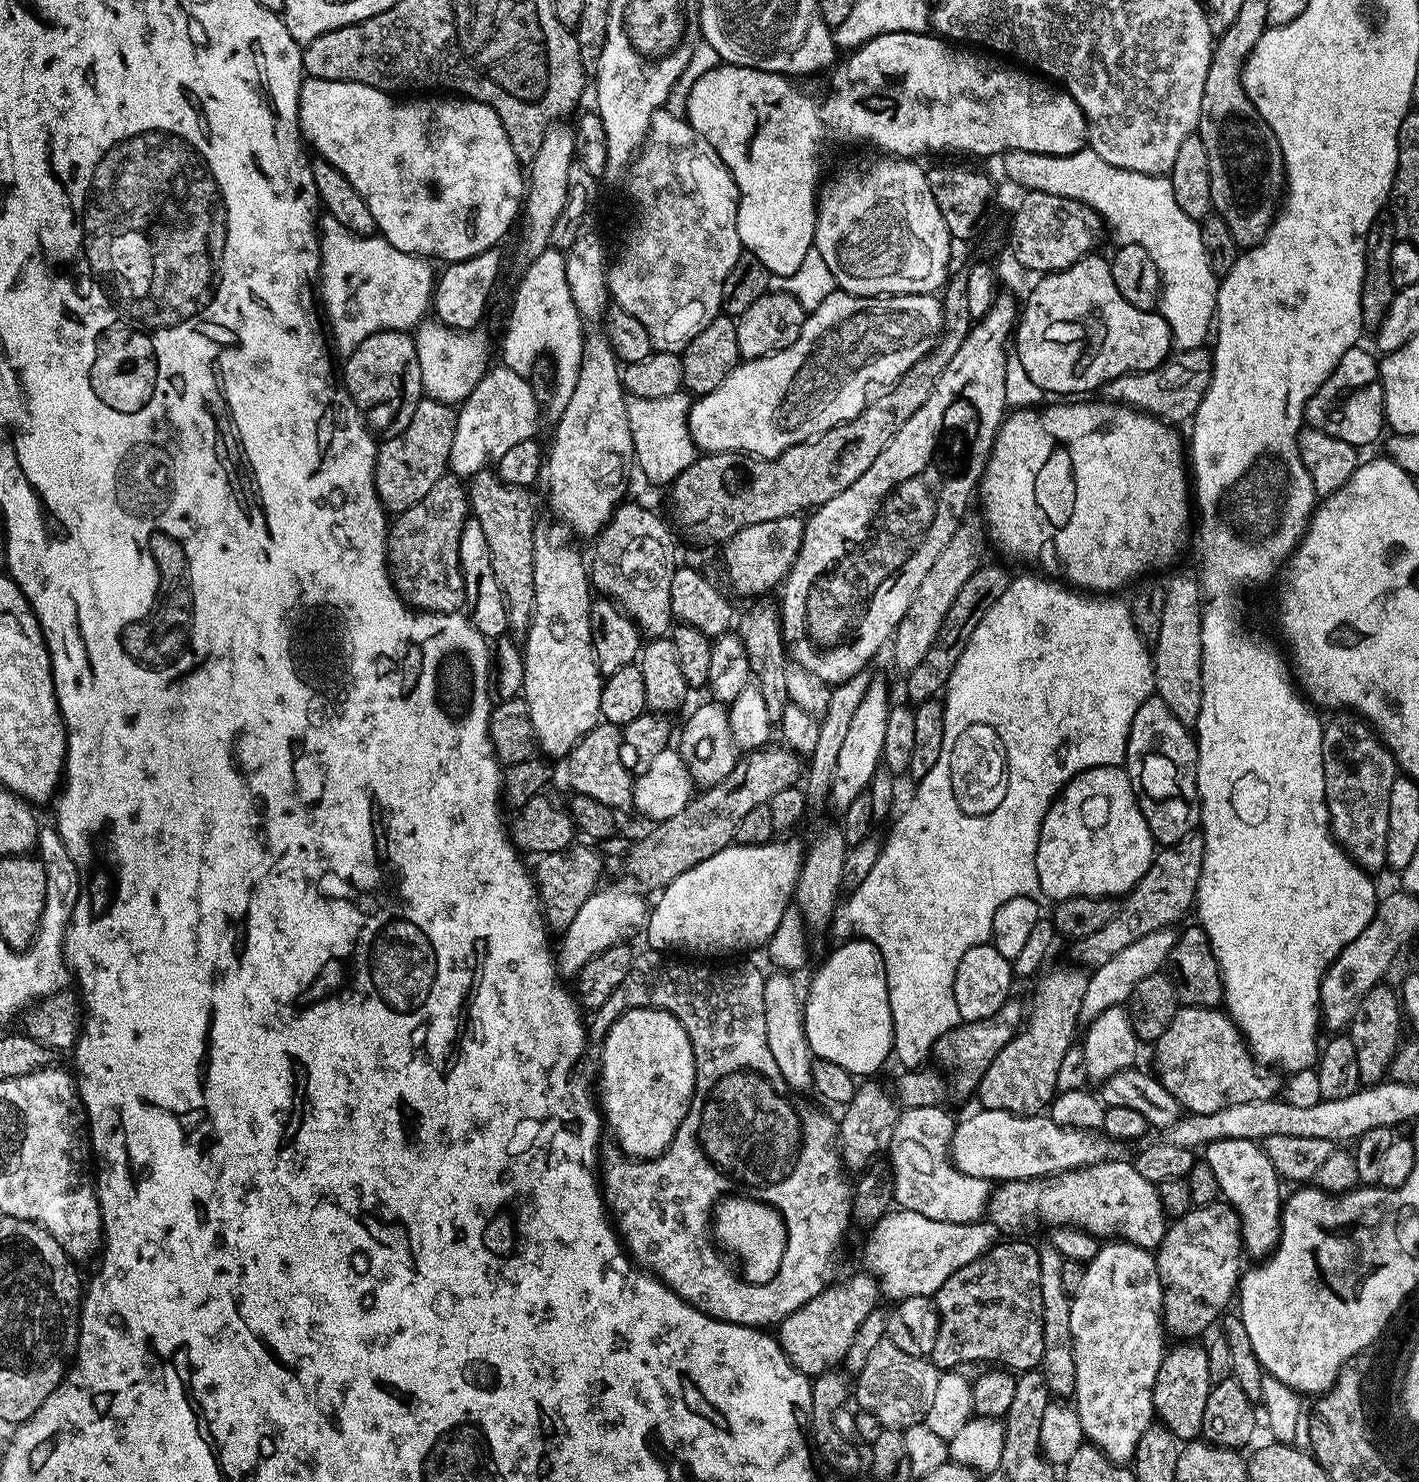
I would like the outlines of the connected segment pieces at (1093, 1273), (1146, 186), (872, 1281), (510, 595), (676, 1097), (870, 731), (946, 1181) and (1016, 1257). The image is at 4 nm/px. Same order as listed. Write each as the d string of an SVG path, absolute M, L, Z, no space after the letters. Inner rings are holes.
M1104 1242L1092 1260L1085 1263L1082 1286L1071 1297L1070 1334L1074 1338L1076 1391L1074 1407L1082 1422L1084 1439L1100 1449L1113 1463L1127 1465L1136 1455L1138 1438L1154 1423L1152 1391L1158 1366L1166 1351L1161 1309L1164 1291L1155 1255L1149 1249L1127 1242Z
M1091 146L1072 155L1008 151L1000 162L1005 174L1021 189L1052 193L1090 206L1114 228L1117 245L1142 245L1159 270L1161 293L1158 311L1172 332L1177 351L1201 347L1211 331L1216 312L1219 277L1206 258L1201 228L1175 201L1173 182L1167 175L1141 174L1110 165Z
M867 1270L859 1271L829 1284L814 1294L806 1306L798 1306L798 1310L784 1317L778 1325L778 1339L786 1358L809 1378L833 1371L843 1361L850 1350L850 1342L854 1342L854 1334L858 1334L858 1326L862 1326L866 1314L881 1303L882 1293L875 1276Z
M481 474L475 477L468 488L468 502L471 515L475 518L478 524L482 526L482 530L486 533L486 546L490 546L490 558L492 559L492 565L494 566L494 578L498 578L498 586L502 590L502 594L504 595L504 605L508 611L508 627L513 633L520 632L520 634L527 633L528 625L532 622L532 612L536 609L536 603L534 602L534 550L536 549L536 529L538 527L538 521L536 521L536 508L532 505L532 494L533 493L529 491L529 489L503 484L503 482L501 482L501 480L494 474Z
M660 1008L630 1009L610 1026L599 1052L598 1104L620 1143L619 1151L638 1160L662 1156L696 1094L696 1062L685 1021Z
M873 683L869 694L862 698L862 706L854 710L854 719L850 722L850 731L846 733L846 742L842 742L842 750L838 750L838 766L834 770L830 800L840 810L848 808L854 798L865 795L871 785L877 768L881 767L882 742L886 739L886 718L890 707L890 699L880 684Z
M944 1106L904 1108L894 1126L894 1138L886 1153L895 1180L895 1203L914 1214L926 1214L938 1222L970 1224L985 1215L990 1195L989 1181L962 1174L952 1162L952 1135L957 1121ZM936 1180L936 1200L920 1196L923 1184Z
M997 1243L986 1254L982 1254L970 1266L962 1266L936 1291L934 1303L940 1316L938 1338L930 1357L934 1367L941 1370L956 1370L960 1364L971 1360L993 1360L996 1366L1003 1366L1013 1373L1030 1372L1039 1369L1042 1362L1042 1290L1038 1282L1038 1248L1032 1244Z

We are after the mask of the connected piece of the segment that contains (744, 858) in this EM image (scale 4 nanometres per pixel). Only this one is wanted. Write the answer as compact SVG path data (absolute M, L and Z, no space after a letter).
M773 838L766 844L737 844L718 850L714 858L698 862L686 874L678 874L659 893L660 901L651 905L646 933L649 949L663 954L693 952L693 957L720 956L723 952L744 952L747 948L763 949L769 938L778 930L782 914L793 903L800 867L804 861L805 845L792 838Z

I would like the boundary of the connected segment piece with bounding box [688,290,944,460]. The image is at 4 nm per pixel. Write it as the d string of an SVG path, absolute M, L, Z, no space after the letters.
M835 290L829 294L829 297L820 306L807 313L806 341L808 340L808 357L801 364L801 345L794 343L786 350L775 352L773 356L763 356L757 360L744 360L736 365L736 369L726 378L726 382L722 382L722 386L710 390L705 396L692 400L692 409L688 412L688 429L692 435L692 441L696 444L697 449L704 454L712 452L738 452L747 453L762 460L772 460L778 454L790 450L790 446L798 446L799 444L805 444L807 440L815 440L816 437L822 435L826 430L830 430L842 422L850 422L854 418L858 418L858 414L862 414L862 410L866 410L866 406L871 400L878 399L887 388L894 387L902 378L902 374L906 374L906 370L910 370L910 366L914 366L914 362L918 362L918 358L922 358L935 346L943 329L944 306L939 295L851 296L848 292Z

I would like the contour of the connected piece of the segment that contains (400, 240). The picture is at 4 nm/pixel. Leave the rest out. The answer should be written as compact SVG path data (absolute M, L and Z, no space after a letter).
M308 76L300 85L300 131L303 139L309 145L312 143L316 147L315 155L319 159L330 162L338 170L342 170L346 178L350 178L350 186L354 186L354 190L362 194L366 206L370 206L370 214L374 214L374 222L381 237L387 239L398 250L411 252L415 256L423 258L441 256L444 262L466 260L497 247L501 243L499 240L507 234L508 227L515 220L517 223L522 212L522 201L526 195L526 176L522 171L521 161L516 159L510 138L493 108L467 98L432 99L436 98L397 98L374 86L358 82L338 82Z

